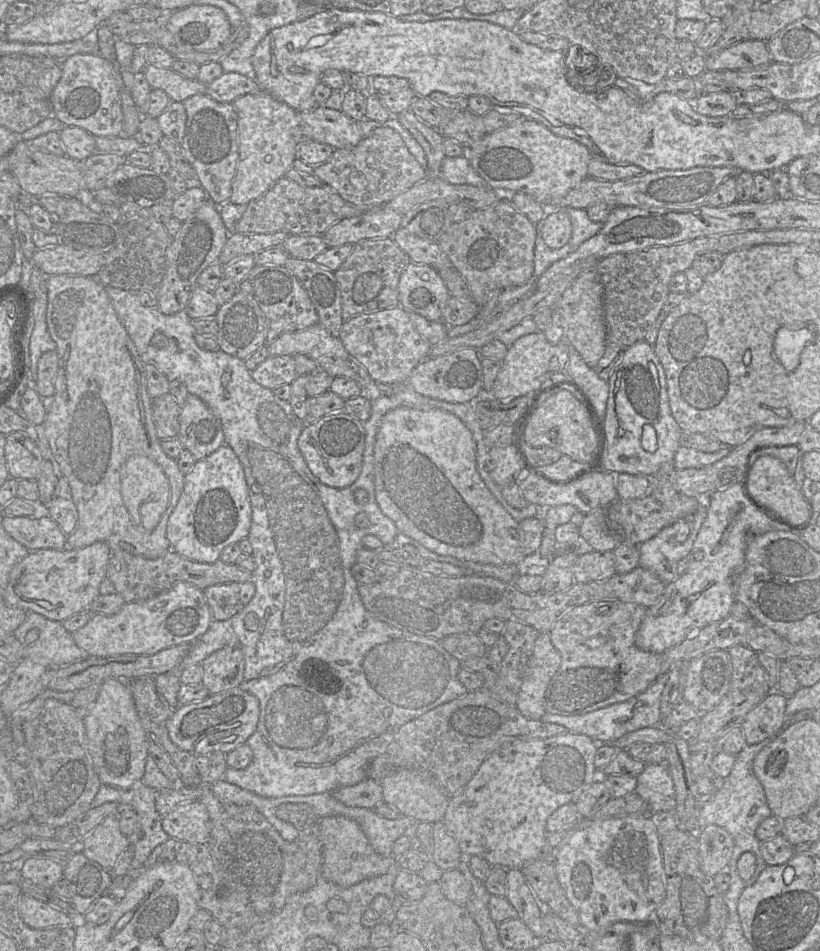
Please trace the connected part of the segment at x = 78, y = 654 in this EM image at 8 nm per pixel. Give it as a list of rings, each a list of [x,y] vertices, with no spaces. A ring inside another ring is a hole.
[[[28,612],[26,619],[12,633],[26,647],[26,657],[49,669],[70,665],[90,657],[79,648],[61,622]],[[31,629],[39,630],[39,637],[28,643],[26,635]]]

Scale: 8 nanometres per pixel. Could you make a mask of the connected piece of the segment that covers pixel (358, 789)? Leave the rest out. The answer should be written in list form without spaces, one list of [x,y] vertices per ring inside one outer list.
[[[366,779],[352,786],[345,786],[330,792],[338,801],[350,807],[373,809],[383,802],[381,784]]]

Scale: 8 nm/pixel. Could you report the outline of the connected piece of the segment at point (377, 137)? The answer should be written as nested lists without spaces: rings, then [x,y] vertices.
[[[386,126],[375,128],[356,146],[335,149],[325,163],[310,165],[296,158],[293,169],[316,176],[345,201],[357,206],[386,204],[427,178],[425,168],[411,154],[401,136]]]

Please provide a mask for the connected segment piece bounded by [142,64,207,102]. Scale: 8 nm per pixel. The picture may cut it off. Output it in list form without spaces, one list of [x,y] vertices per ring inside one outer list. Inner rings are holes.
[[[148,64],[142,73],[152,89],[163,90],[175,102],[183,102],[194,95],[206,94],[207,85],[197,79],[187,79],[170,68]]]

